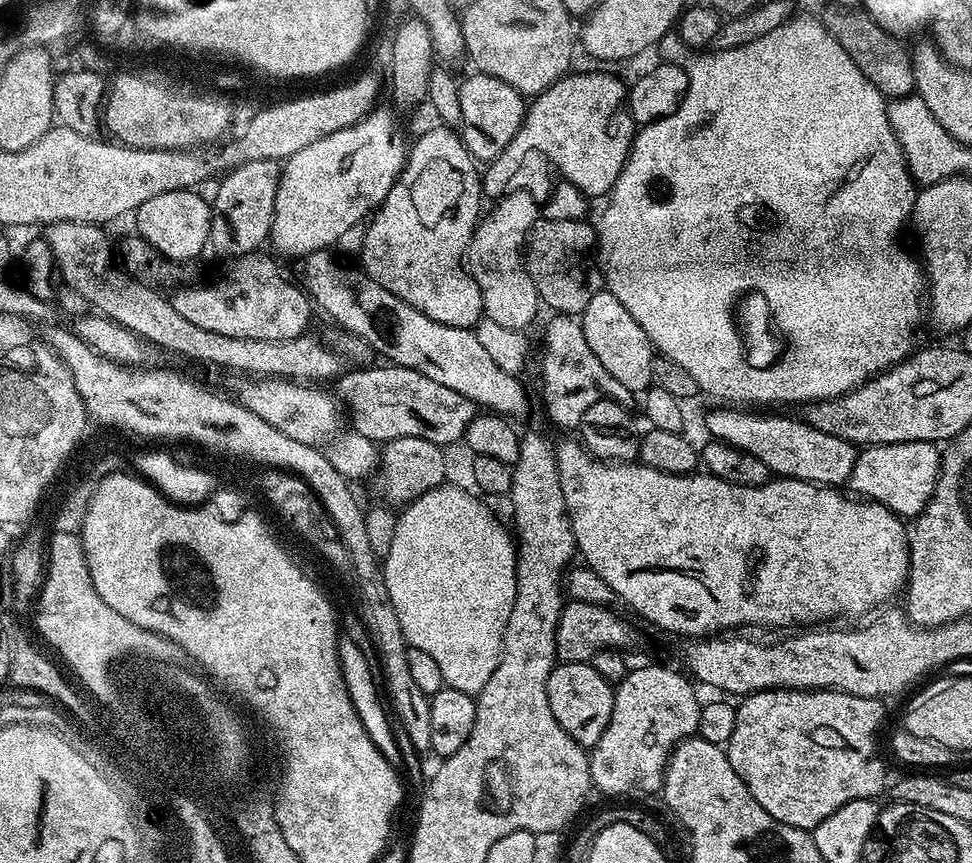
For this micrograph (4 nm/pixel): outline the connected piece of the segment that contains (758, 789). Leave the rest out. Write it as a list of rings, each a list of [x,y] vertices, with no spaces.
[[[767,688],[761,692],[750,692],[739,701],[736,710],[734,734],[730,734],[726,745],[728,761],[730,766],[734,766],[738,778],[742,778],[742,782],[746,782],[750,794],[754,794],[754,798],[758,798],[758,806],[762,806],[762,810],[766,810],[766,814],[778,818],[778,822],[786,822],[786,826],[814,829],[818,826],[818,822],[830,818],[830,814],[834,814],[834,810],[846,806],[846,802],[871,800],[879,797],[879,792],[883,790],[884,764],[876,757],[875,736],[875,732],[880,728],[880,723],[884,720],[884,708],[880,704],[883,703],[875,696],[855,696],[845,692],[836,692],[832,688]]]

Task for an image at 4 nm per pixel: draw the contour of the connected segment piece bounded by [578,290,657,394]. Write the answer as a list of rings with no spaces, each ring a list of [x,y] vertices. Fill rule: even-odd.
[[[601,290],[594,294],[578,319],[590,350],[594,350],[594,358],[606,366],[606,374],[610,374],[610,378],[618,378],[618,382],[622,382],[622,386],[633,394],[643,394],[653,387],[652,363],[657,353],[650,338],[646,338],[646,330],[642,330],[642,326],[630,318],[630,310],[626,310],[626,306],[622,306],[612,292]]]

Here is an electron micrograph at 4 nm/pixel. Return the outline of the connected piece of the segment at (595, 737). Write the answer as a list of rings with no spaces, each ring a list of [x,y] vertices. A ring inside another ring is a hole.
[[[560,662],[548,675],[546,694],[550,702],[550,710],[554,718],[558,718],[558,726],[574,738],[585,750],[591,750],[606,730],[610,722],[611,711],[614,710],[614,688],[598,670],[594,670],[588,662]]]

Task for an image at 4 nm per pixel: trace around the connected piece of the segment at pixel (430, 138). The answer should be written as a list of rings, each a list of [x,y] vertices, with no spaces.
[[[437,127],[426,129],[413,144],[411,141],[400,177],[367,221],[366,238],[358,259],[371,280],[390,290],[390,294],[402,298],[402,302],[422,310],[426,318],[434,318],[434,322],[442,322],[446,326],[475,329],[476,323],[485,315],[483,292],[466,267],[466,253],[482,216],[482,176],[477,161],[472,159],[464,145],[461,133],[451,127]]]

